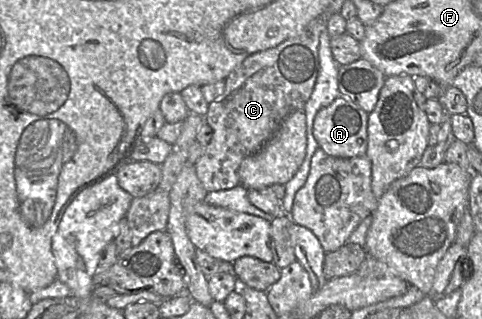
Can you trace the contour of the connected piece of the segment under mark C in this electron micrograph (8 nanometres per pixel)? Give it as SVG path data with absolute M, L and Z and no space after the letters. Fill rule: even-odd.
M325 17L312 20L296 37L278 46L248 56L228 75L223 94L210 103L204 121L212 129L212 138L203 149L200 159L194 164L196 175L203 188L209 193L226 190L240 185L238 170L242 161L259 152L273 136L281 122L304 107L314 89L319 72L319 41L325 30Z

